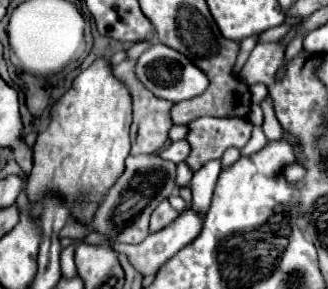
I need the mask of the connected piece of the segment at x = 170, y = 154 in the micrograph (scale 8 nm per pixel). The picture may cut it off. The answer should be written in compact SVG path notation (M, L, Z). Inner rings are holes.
M179 140L179 142L173 142L169 148L165 148L165 150L161 150L159 152L159 156L163 158L163 160L169 160L169 162L183 162L185 158L187 158L187 154L189 154L189 144L185 142L185 140Z

